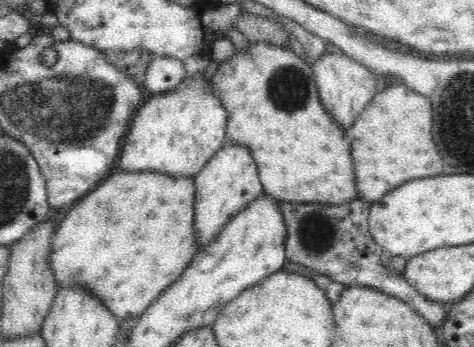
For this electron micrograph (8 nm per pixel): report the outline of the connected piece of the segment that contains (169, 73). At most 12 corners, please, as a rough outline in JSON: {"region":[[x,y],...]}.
{"region":[[154,56],[141,86],[153,96],[177,88],[179,60]]}

